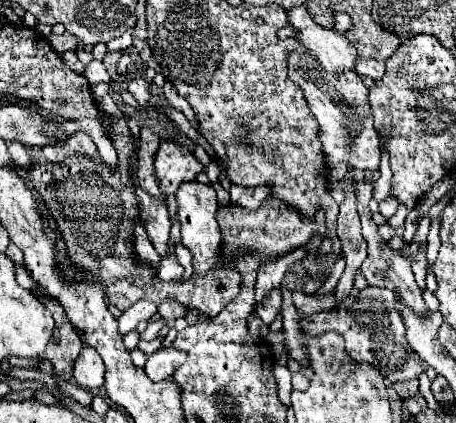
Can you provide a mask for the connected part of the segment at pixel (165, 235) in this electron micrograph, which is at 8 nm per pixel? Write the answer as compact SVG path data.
M135 181L135 191L139 197L141 223L147 231L153 247L157 249L157 253L165 255L167 253L167 241L169 241L169 229L171 229L169 209L161 197L153 197L147 191L143 191L137 185L137 181Z

